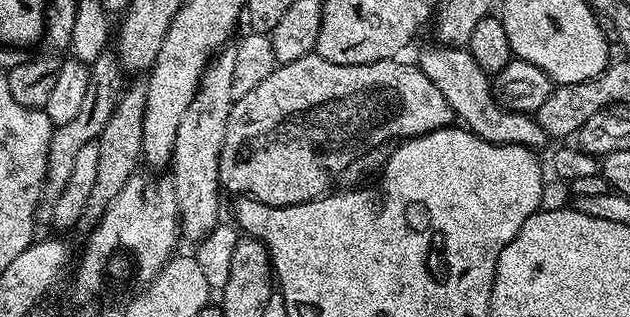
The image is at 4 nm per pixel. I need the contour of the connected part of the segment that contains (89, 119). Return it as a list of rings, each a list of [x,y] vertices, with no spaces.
[[[106,53],[99,56],[90,66],[87,98],[83,101],[79,114],[73,120],[67,121],[67,125],[54,126],[47,153],[45,184],[41,190],[41,200],[37,206],[34,236],[45,237],[50,234],[53,227],[53,203],[59,201],[59,193],[63,193],[63,188],[67,185],[68,179],[71,178],[79,149],[83,149],[83,145],[88,143],[96,143],[103,133],[103,125],[107,125],[107,121],[117,104],[117,96],[123,87],[121,75],[123,76],[123,68],[116,54]]]

